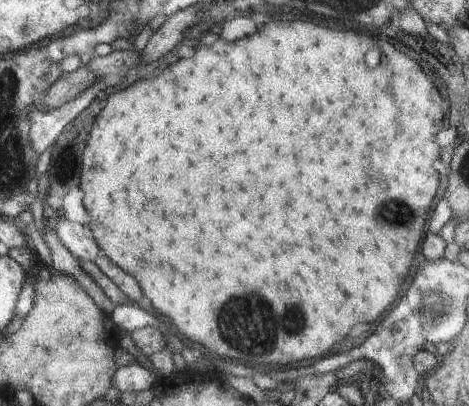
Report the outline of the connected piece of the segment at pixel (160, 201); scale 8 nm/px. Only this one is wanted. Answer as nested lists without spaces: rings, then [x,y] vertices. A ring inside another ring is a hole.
[[[279,20],[279,22],[267,22],[267,24],[263,24],[255,34],[245,36],[241,40],[227,42],[227,40],[217,38],[209,46],[199,46],[193,52],[193,56],[177,60],[175,64],[171,64],[161,74],[157,74],[157,76],[153,76],[149,80],[136,81],[131,86],[127,86],[127,88],[123,88],[123,90],[107,96],[105,106],[103,106],[103,109],[97,114],[97,118],[91,124],[89,138],[87,138],[87,144],[85,144],[83,154],[80,157],[81,180],[79,180],[79,188],[83,190],[83,200],[81,202],[83,202],[83,208],[87,210],[87,214],[91,218],[89,228],[93,233],[93,239],[100,251],[103,250],[105,252],[103,254],[104,257],[112,264],[123,268],[124,272],[131,274],[137,280],[141,293],[149,298],[148,302],[151,302],[150,306],[153,307],[153,310],[157,310],[159,314],[165,315],[179,334],[182,334],[193,342],[199,343],[203,349],[219,355],[219,359],[236,363],[241,363],[241,360],[245,360],[247,364],[244,365],[252,368],[261,368],[273,364],[285,366],[293,364],[293,362],[299,362],[303,358],[324,357],[330,353],[331,346],[335,342],[345,337],[345,334],[349,332],[349,328],[353,324],[357,324],[357,322],[369,324],[369,322],[373,322],[378,316],[381,316],[383,310],[387,310],[387,306],[396,300],[399,286],[401,286],[405,274],[409,272],[409,268],[411,268],[411,260],[383,260],[383,258],[375,258],[375,256],[385,256],[385,258],[413,258],[413,254],[417,252],[417,246],[419,246],[421,234],[423,234],[425,213],[429,210],[431,200],[433,200],[433,196],[437,192],[439,180],[439,174],[433,170],[431,164],[437,160],[440,150],[437,144],[435,144],[433,136],[442,127],[443,110],[441,110],[441,102],[439,92],[429,82],[429,78],[423,74],[423,70],[419,68],[419,64],[415,60],[411,60],[409,56],[405,56],[403,52],[399,52],[389,42],[379,40],[379,38],[373,38],[373,36],[367,36],[367,34],[359,34],[359,32],[351,32],[351,30],[323,28],[323,26],[317,26],[317,24],[311,24],[311,22],[301,22],[301,20],[293,20],[293,22]],[[269,42],[275,42],[275,46],[279,46],[279,50],[269,50]],[[375,48],[381,52],[381,60],[379,60],[377,66],[369,68],[363,62],[363,56],[365,56],[365,52],[375,50]],[[371,192],[373,192],[373,240],[371,240]]]

